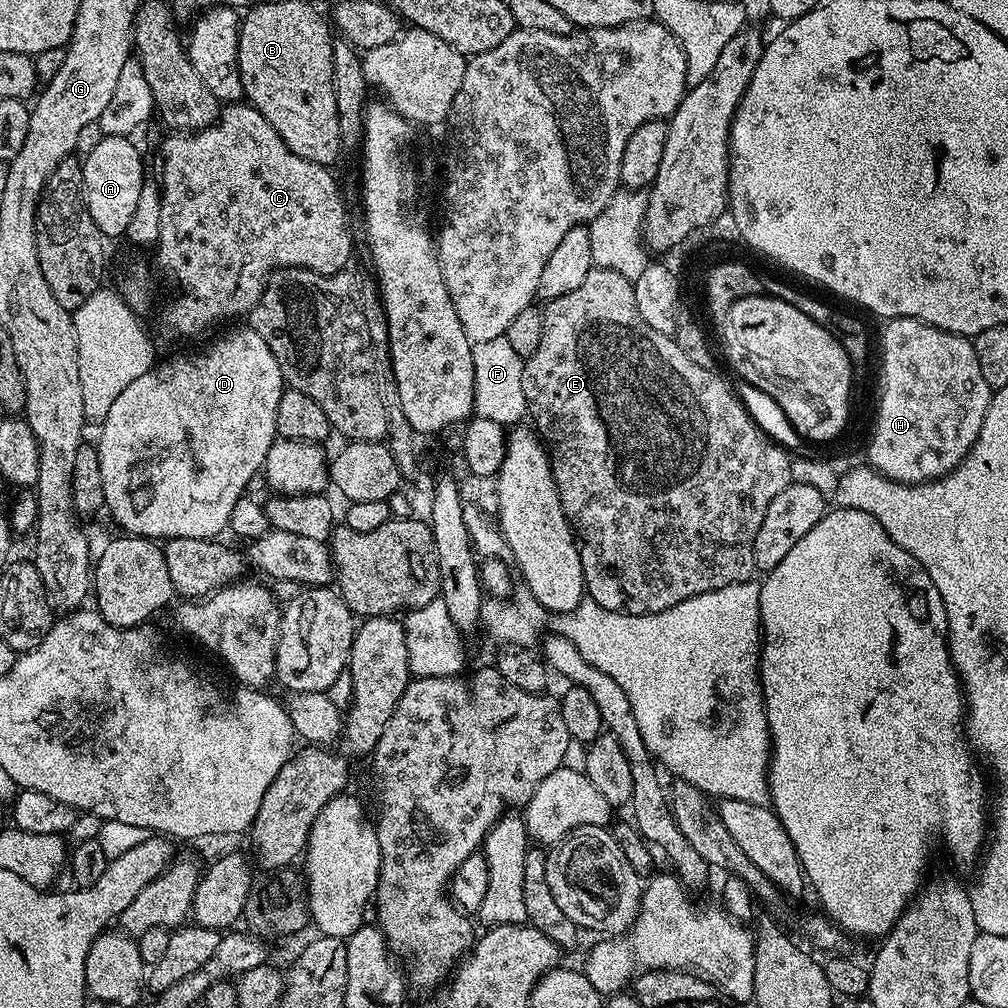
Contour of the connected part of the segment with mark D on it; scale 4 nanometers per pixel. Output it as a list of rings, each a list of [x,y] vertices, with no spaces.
[[[250,326],[244,328],[236,328],[229,334],[225,340],[216,340],[213,344],[208,344],[205,348],[200,348],[197,352],[188,352],[185,356],[176,356],[173,360],[168,360],[157,363],[146,374],[142,374],[142,378],[134,378],[134,382],[130,382],[130,386],[126,386],[126,390],[122,390],[122,394],[118,394],[118,398],[114,402],[114,406],[110,406],[110,414],[104,419],[104,423],[99,425],[98,432],[100,432],[100,444],[95,445],[96,453],[98,454],[98,466],[102,466],[102,490],[104,491],[104,508],[106,512],[116,519],[116,524],[129,536],[146,536],[149,540],[163,542],[166,540],[173,540],[174,538],[198,538],[199,540],[211,540],[219,537],[219,532],[222,533],[227,529],[230,522],[230,510],[234,510],[234,502],[238,502],[238,498],[245,495],[249,491],[248,483],[252,479],[257,479],[258,473],[263,469],[264,459],[270,450],[270,446],[276,443],[278,437],[276,435],[276,410],[278,402],[282,398],[285,390],[285,382],[282,378],[282,370],[278,370],[278,362],[274,358],[274,354],[270,354],[270,346],[266,346],[266,338],[262,338],[262,334],[258,334]]]

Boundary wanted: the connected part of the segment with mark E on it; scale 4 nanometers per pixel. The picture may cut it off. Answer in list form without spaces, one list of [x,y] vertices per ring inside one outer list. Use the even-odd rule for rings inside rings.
[[[593,266],[582,286],[570,290],[570,294],[562,294],[562,298],[547,301],[542,311],[542,343],[532,356],[525,359],[522,391],[526,394],[528,416],[533,420],[531,423],[552,461],[552,477],[560,495],[562,510],[578,541],[587,599],[598,602],[598,606],[611,612],[645,616],[670,610],[670,606],[678,606],[678,602],[686,602],[686,598],[752,580],[758,572],[754,562],[754,538],[758,538],[758,526],[762,526],[762,518],[766,518],[770,502],[774,502],[774,498],[778,498],[778,494],[782,494],[782,490],[793,483],[793,457],[788,456],[782,445],[775,444],[766,433],[760,432],[751,414],[744,409],[743,402],[719,376],[719,371],[690,362],[690,358],[678,350],[672,336],[646,326],[642,314],[638,314],[634,283],[622,274]]]

